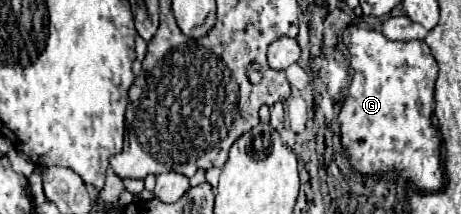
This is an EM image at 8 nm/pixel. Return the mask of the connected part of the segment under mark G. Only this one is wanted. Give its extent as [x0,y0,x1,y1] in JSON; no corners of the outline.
[338,25,444,193]

